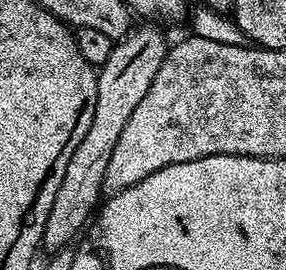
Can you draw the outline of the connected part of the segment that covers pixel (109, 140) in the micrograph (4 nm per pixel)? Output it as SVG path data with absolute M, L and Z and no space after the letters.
M142 25L131 30L122 41L115 42L112 56L108 56L108 60L97 71L96 112L92 112L92 124L88 132L84 132L84 140L76 144L76 152L72 152L68 159L68 168L64 168L64 180L60 180L60 188L56 188L52 208L44 220L42 246L48 248L47 251L53 252L70 246L87 229L104 198L104 172L108 172L108 160L112 160L116 140L120 140L124 124L128 124L136 104L140 104L148 88L152 88L152 80L156 80L160 64L164 64L168 41L157 30L157 25Z

